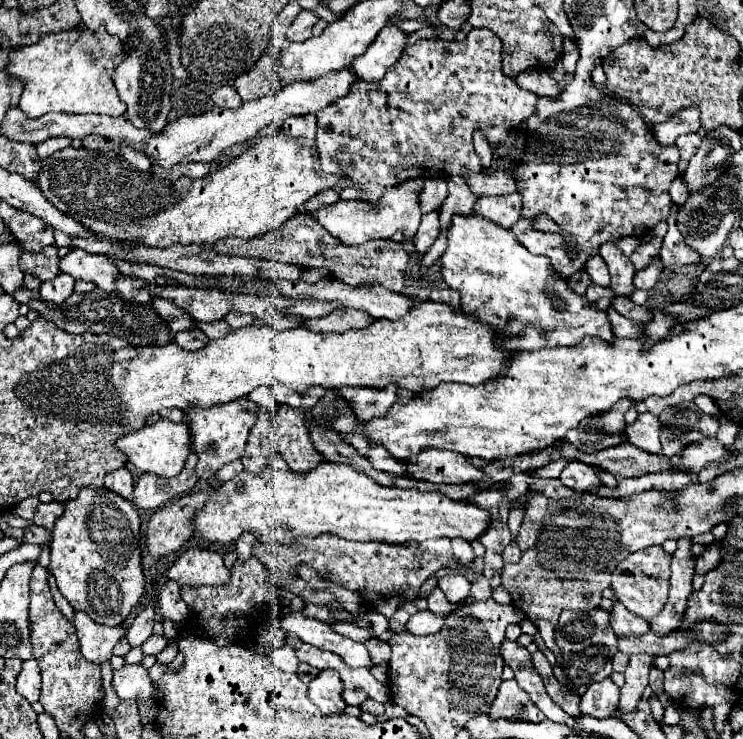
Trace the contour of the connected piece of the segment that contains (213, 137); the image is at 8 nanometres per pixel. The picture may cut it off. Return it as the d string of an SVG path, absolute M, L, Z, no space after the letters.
M343 69L341 73L329 73L317 81L307 81L307 83L293 83L289 89L279 89L273 95L261 97L257 101L245 101L239 109L213 109L205 115L183 115L169 125L157 135L153 135L147 141L147 157L161 165L161 167L173 167L183 161L213 161L221 151L233 147L235 143L243 143L247 139L257 137L257 133L275 121L285 121L287 117L293 115L307 115L307 113L317 113L319 109L327 107L329 101L335 101L343 97L349 91L349 85L355 81L353 71Z

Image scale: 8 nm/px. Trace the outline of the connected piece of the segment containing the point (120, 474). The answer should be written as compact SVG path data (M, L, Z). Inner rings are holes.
M127 467L115 469L109 475L105 475L105 487L111 489L113 493L125 497L125 499L131 499L131 493L133 493L133 475L129 473Z

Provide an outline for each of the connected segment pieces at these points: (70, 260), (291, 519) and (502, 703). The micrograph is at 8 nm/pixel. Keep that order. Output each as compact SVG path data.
M71 249L59 259L59 273L67 273L73 279L95 283L103 291L113 291L113 283L119 275L117 267L105 255L93 255L83 249Z
M323 461L307 473L279 471L275 467L265 467L261 473L239 473L233 481L221 483L211 497L205 501L193 517L193 535L209 543L231 543L243 531L249 531L261 543L293 545L301 537L319 537L323 533L333 533L349 541L383 541L399 545L403 541L427 541L437 537L465 537L469 541L477 539L489 525L489 513L475 507L473 503L459 503L441 493L421 493L417 489L397 489L381 487L373 483L367 475L357 473L353 467L343 463Z
M515 679L501 683L501 689L499 689L499 693L497 693L497 697L489 709L489 717L491 719L509 719L509 721L527 719L531 723L543 721L541 709L517 685Z

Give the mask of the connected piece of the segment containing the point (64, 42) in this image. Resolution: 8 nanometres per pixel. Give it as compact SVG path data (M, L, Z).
M81 27L79 31L57 31L41 35L35 45L21 45L9 49L9 63L3 67L9 77L23 81L23 93L19 99L19 109L29 117L37 119L45 113L97 113L97 115L111 115L119 117L125 115L125 103L119 101L115 85L113 85L113 69L125 61L127 47L121 43L121 39L111 37L105 27L99 27L97 31L91 31L87 27Z

